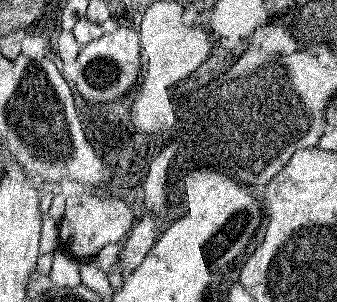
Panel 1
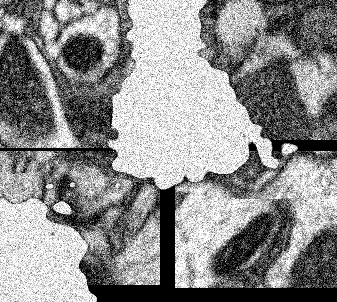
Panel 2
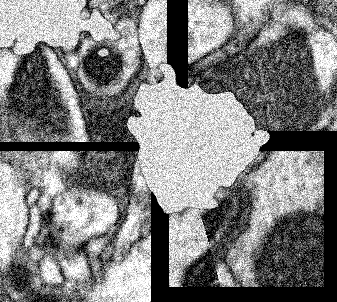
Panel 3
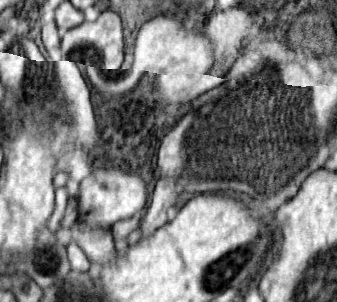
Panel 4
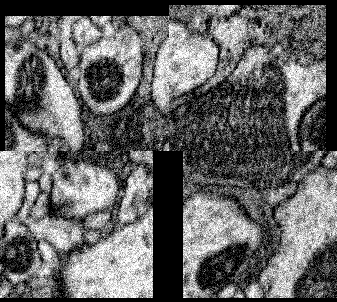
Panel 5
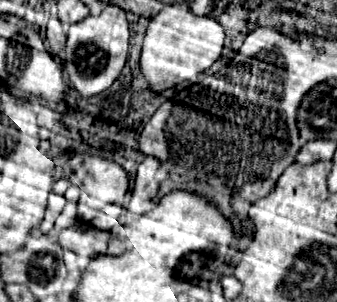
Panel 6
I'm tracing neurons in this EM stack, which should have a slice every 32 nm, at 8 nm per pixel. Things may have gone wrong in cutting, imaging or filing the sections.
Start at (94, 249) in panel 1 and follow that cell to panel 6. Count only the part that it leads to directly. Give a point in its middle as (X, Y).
(90, 181)

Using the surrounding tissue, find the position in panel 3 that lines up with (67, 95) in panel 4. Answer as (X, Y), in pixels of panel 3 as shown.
(57, 102)

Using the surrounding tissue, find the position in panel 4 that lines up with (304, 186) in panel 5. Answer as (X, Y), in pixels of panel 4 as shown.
(304, 190)

